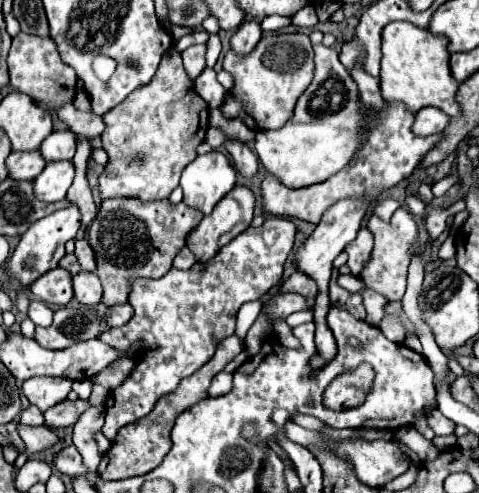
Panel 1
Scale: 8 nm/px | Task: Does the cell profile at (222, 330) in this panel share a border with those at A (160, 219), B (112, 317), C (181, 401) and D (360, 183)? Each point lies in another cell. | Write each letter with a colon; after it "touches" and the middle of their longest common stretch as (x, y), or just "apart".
A: touches (145, 277)
B: touches (130, 319)
C: touches (174, 391)
D: touches (278, 216)

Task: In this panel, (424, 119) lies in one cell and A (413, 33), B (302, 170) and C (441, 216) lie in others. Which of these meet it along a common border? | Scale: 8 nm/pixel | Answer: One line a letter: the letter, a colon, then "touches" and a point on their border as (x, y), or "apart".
A: touches (436, 108)
B: apart
C: apart

